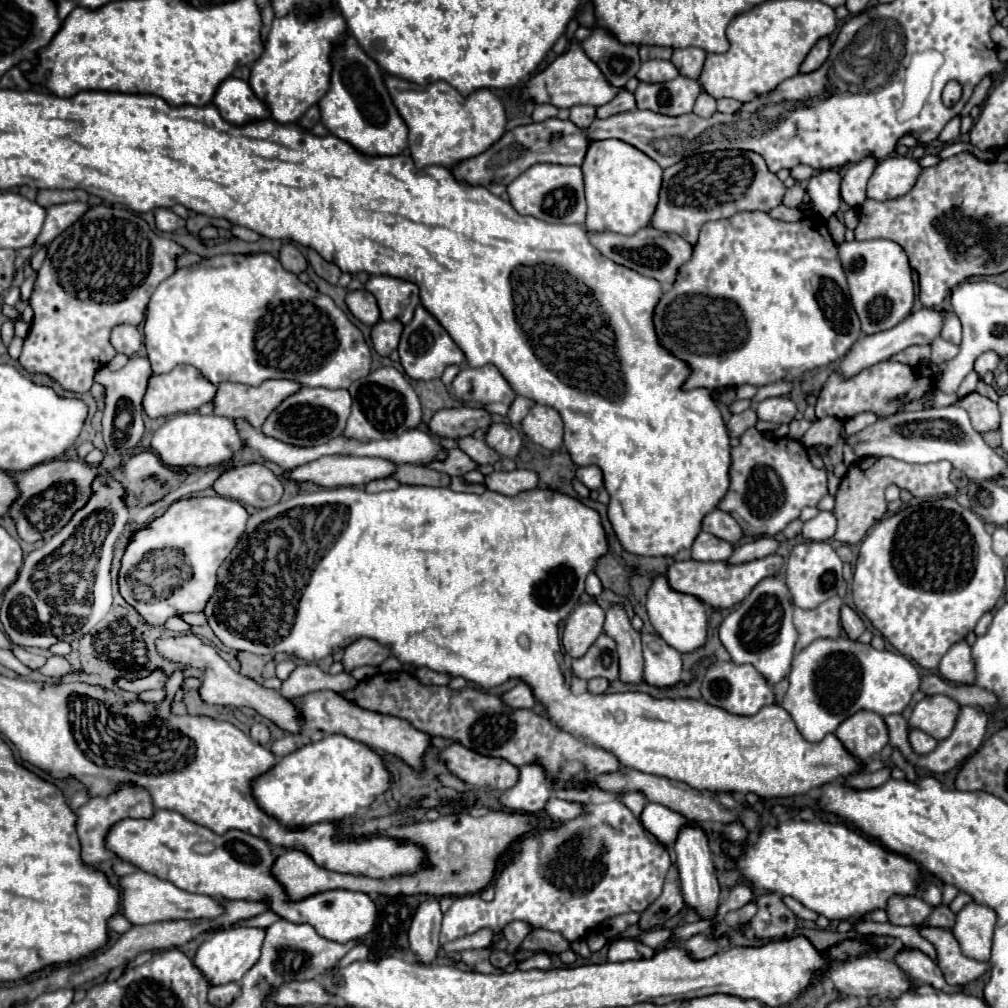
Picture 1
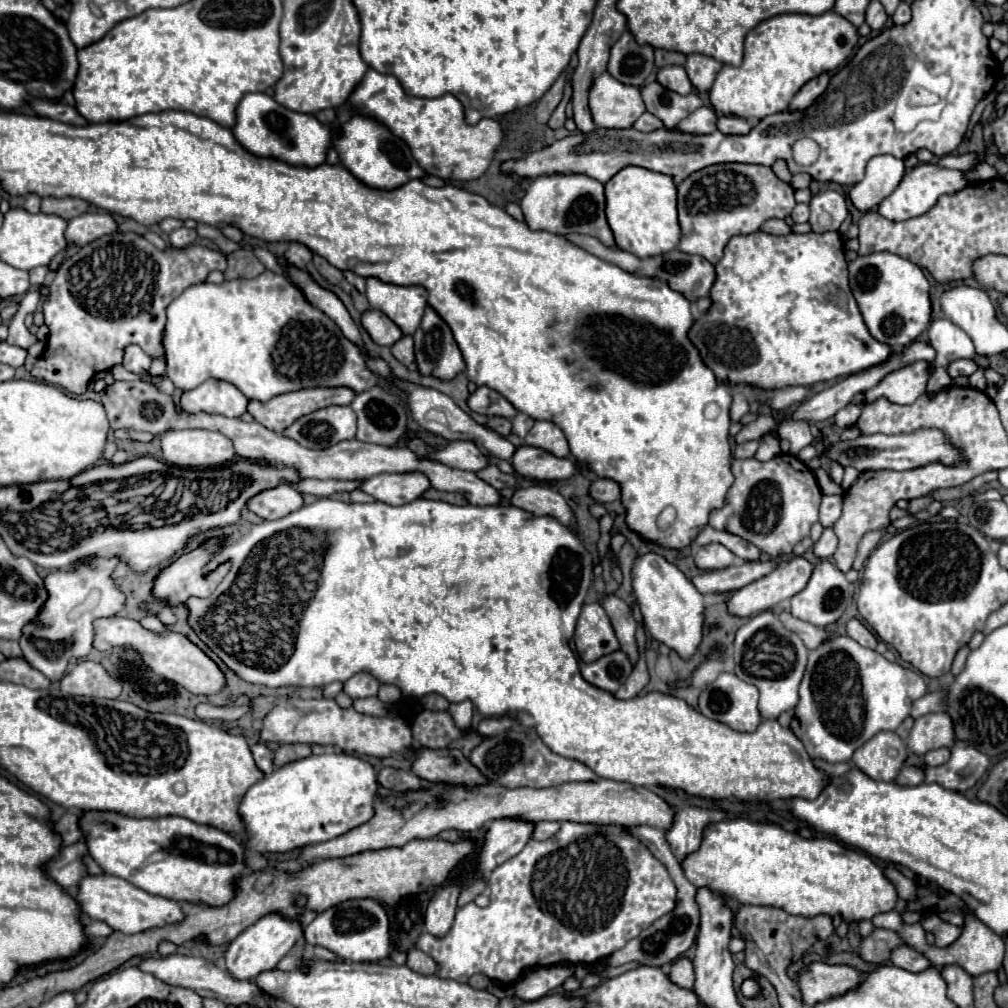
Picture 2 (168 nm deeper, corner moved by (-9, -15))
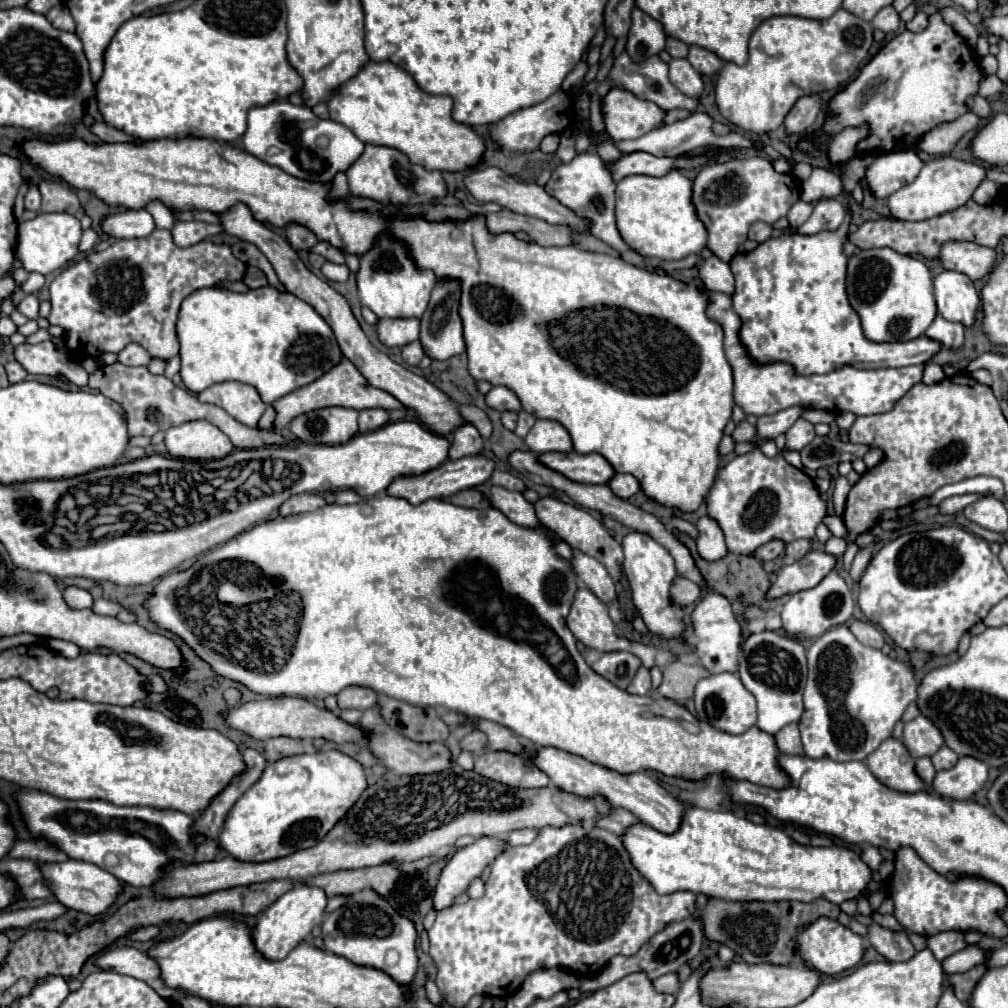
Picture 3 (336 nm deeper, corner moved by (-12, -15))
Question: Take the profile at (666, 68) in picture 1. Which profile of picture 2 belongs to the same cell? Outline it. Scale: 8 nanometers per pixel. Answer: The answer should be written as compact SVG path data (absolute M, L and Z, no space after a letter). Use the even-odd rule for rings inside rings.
M669 65L669 67L659 69L657 81L663 87L667 87L679 95L689 95L693 91L693 85L685 73L685 67L681 67L681 65Z

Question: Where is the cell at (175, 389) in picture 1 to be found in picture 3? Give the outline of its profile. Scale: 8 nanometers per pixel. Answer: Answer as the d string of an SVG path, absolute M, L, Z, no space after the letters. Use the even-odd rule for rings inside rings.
M238 381L214 383L212 387L198 393L198 401L222 407L226 413L248 427L256 427L260 415L266 409L258 391L252 385L244 385Z

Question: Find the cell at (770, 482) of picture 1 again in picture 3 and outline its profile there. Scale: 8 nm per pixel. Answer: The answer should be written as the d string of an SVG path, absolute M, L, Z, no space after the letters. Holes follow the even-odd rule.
M758 447L746 455L734 457L728 465L720 469L716 485L712 487L706 499L706 507L708 507L708 517L720 523L720 529L726 537L728 551L738 555L750 555L754 549L758 549L760 545L772 539L780 539L784 543L790 543L802 537L814 539L814 531L822 523L822 517L826 515L826 501L822 501L814 481L802 469L788 465L782 455L770 459Z

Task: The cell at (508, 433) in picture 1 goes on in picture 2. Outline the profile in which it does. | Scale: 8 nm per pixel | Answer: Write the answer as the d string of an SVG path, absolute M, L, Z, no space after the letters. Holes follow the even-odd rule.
M519 447L513 455L513 467L519 475L537 481L559 481L569 479L577 473L579 465L569 457L555 457L539 447Z

